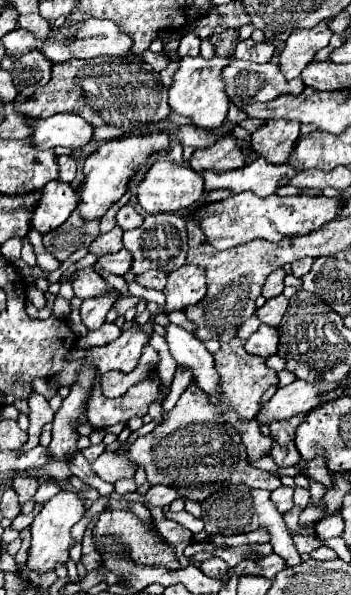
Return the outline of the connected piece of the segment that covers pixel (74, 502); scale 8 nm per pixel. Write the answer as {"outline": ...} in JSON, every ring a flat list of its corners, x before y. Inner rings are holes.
{"outline":[[59,491,51,501,45,503,41,513,31,523,33,539,31,539,29,561,27,561,29,569,47,573,47,571,53,571,55,563,67,563,69,549,75,545,71,537,71,527,85,515,85,511,87,511,85,501,79,497,79,493,73,493,73,491]]}

